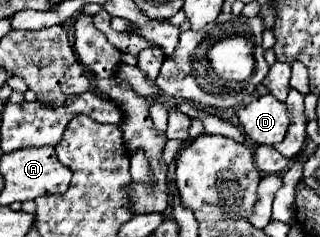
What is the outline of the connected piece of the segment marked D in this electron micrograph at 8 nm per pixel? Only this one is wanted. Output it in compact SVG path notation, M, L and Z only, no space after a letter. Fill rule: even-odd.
M271 95L255 97L249 105L239 107L239 121L245 129L245 135L255 145L275 145L285 139L289 117L285 103L277 101Z

